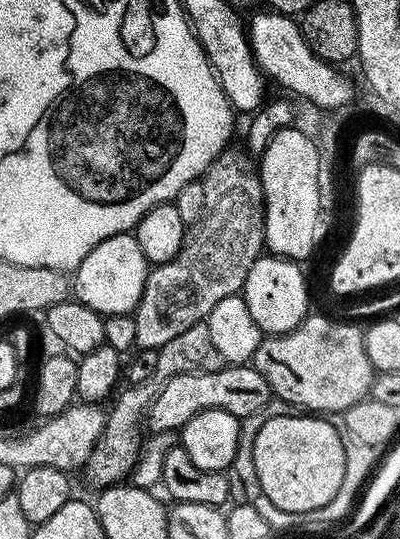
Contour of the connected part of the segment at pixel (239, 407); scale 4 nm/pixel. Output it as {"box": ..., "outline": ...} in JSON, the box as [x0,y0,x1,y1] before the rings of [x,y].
{"box":[146,364,273,433],"outline":[[[228,364],[218,372],[205,374],[183,374],[174,376],[160,389],[146,415],[146,426],[158,433],[167,430],[179,432],[198,412],[221,410],[230,412],[230,416],[243,419],[262,409],[273,397],[270,384],[266,384],[266,376],[258,372],[251,364]]]}

